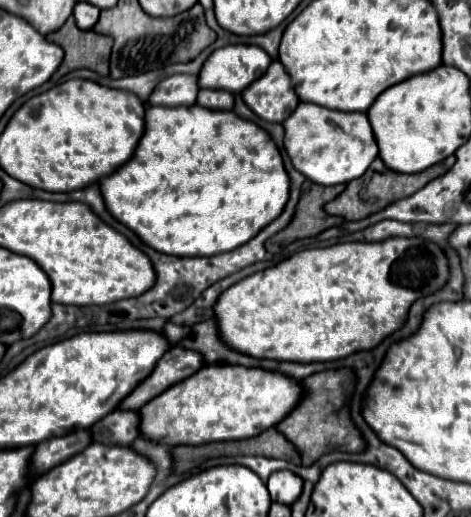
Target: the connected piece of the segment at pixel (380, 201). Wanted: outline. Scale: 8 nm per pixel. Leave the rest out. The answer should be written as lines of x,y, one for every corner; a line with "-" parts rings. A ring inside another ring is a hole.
449,157
447,161
437,163
437,165
429,167
429,169
425,169
425,171
421,171
421,173
413,173
413,175
403,175
403,173
391,171
391,183
389,183
389,173
385,171
383,161
381,161
381,159
375,159
375,161
371,163
369,171
367,171
361,179
355,179
353,183
349,183
349,185
345,187
345,191
343,191
337,199
333,199
333,201
329,201
329,203
325,205
325,211
327,211
329,215
339,215
339,217
343,217
343,219
347,219
347,221
359,221
359,219
367,217
367,215
371,215
371,213
377,213
377,211
385,209
389,203
393,203
393,201
397,201
397,199
405,199
405,197
417,193
417,191
419,191
421,187
425,187
429,181
433,181
433,179
439,177
439,175
443,175
443,173
453,165
453,161
455,161
455,159

